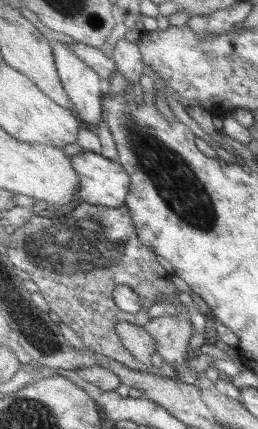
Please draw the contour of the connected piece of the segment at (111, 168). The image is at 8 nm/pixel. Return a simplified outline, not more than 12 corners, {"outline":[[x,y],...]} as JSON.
{"outline":[[86,151],[73,162],[78,198],[127,205],[133,175],[122,162]]}

